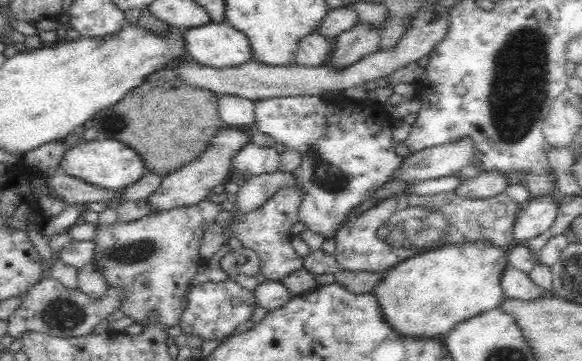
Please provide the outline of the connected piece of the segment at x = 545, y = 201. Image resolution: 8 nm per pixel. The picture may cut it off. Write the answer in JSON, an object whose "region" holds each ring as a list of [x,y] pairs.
{"region":[[[555,196],[552,198],[530,198],[521,204],[516,216],[512,235],[514,242],[525,244],[549,230],[555,222],[559,206],[562,204]]]}

